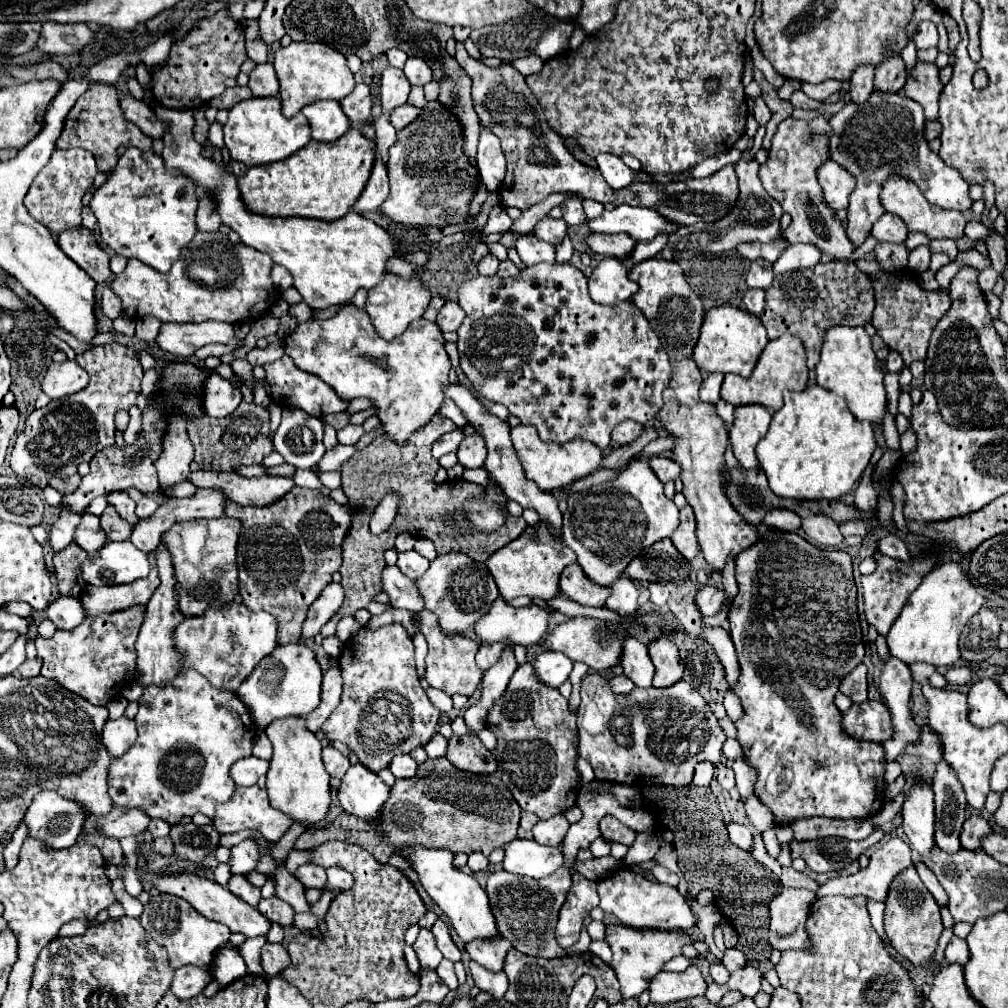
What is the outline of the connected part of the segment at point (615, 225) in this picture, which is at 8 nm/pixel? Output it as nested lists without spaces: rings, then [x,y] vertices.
[[[617,206],[611,212],[605,210],[599,218],[587,220],[587,226],[591,228],[591,232],[623,232],[637,242],[653,240],[659,234],[671,236],[679,230],[677,224],[669,222],[657,210],[641,206]]]

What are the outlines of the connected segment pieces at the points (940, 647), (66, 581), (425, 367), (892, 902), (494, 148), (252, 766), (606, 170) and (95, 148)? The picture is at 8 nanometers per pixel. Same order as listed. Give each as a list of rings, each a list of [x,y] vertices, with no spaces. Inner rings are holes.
[[[943,562],[923,576],[919,588],[909,596],[901,614],[893,622],[887,644],[895,658],[905,664],[929,662],[935,668],[947,668],[959,662],[959,634],[969,618],[979,612],[983,596],[971,584],[971,578],[959,562]]]
[[[69,544],[67,550],[59,552],[53,556],[53,564],[55,564],[55,576],[57,576],[57,588],[61,596],[73,596],[79,598],[83,594],[83,588],[87,584],[83,584],[83,578],[79,578],[79,564],[87,558],[89,554],[85,554],[79,546]]]
[[[345,304],[337,310],[337,314],[329,320],[307,320],[297,326],[297,330],[287,338],[285,354],[295,362],[297,368],[319,376],[327,382],[341,400],[369,398],[379,422],[383,424],[385,436],[397,446],[405,446],[409,436],[423,428],[435,414],[439,414],[441,404],[445,400],[443,388],[447,386],[447,376],[451,370],[449,356],[443,348],[445,340],[435,322],[419,318],[409,324],[409,328],[395,340],[383,340],[365,310],[355,304]]]
[[[909,866],[905,872],[895,876],[895,880],[891,882],[889,892],[887,892],[887,900],[885,900],[883,926],[885,926],[885,934],[887,934],[889,944],[901,956],[905,956],[907,960],[911,960],[917,966],[931,960],[931,956],[937,948],[937,940],[943,932],[941,912],[939,912],[939,906],[935,904],[935,898],[931,896],[931,892],[927,892],[925,884],[921,882],[915,866]]]
[[[481,126],[481,138],[479,138],[477,166],[487,190],[497,192],[505,176],[505,156],[501,152],[499,140],[491,132],[487,132],[487,128],[483,126]]]
[[[249,756],[231,766],[231,778],[237,786],[255,786],[259,776],[267,774],[267,770],[269,770],[269,762]]]
[[[599,154],[597,156],[597,168],[599,172],[603,174],[603,178],[607,180],[607,184],[615,190],[619,188],[625,188],[633,182],[633,178],[637,176],[641,182],[647,182],[649,176],[643,174],[643,172],[633,172],[631,168],[627,168],[623,164],[623,160],[615,154]]]
[[[97,82],[97,84],[91,84],[83,96],[79,96],[75,106],[67,114],[63,132],[61,132],[59,140],[55,142],[55,146],[57,148],[75,148],[75,146],[87,148],[89,152],[93,152],[99,172],[109,174],[117,166],[117,148],[119,146],[125,146],[125,148],[135,146],[139,150],[151,150],[153,138],[143,134],[139,126],[135,126],[133,122],[129,122],[123,116],[115,88]]]

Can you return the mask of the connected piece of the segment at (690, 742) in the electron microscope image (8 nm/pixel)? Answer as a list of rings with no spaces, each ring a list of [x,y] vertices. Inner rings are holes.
[[[589,672],[581,680],[581,706],[577,712],[579,730],[579,756],[585,758],[593,770],[595,778],[615,784],[635,784],[653,786],[661,784],[675,790],[685,790],[693,780],[695,764],[709,760],[719,764],[721,746],[725,734],[717,724],[715,714],[703,700],[703,696],[685,680],[667,688],[635,688],[629,694],[615,694],[603,674]]]

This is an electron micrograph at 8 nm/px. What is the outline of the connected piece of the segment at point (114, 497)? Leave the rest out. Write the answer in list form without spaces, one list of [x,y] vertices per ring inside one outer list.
[[[111,492],[107,496],[107,502],[119,512],[119,516],[123,516],[131,526],[137,524],[137,516],[135,516],[135,502],[127,496],[127,492]]]

